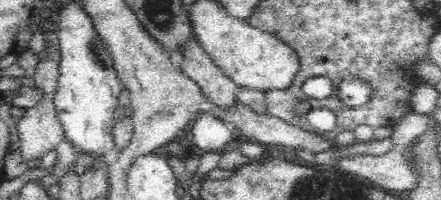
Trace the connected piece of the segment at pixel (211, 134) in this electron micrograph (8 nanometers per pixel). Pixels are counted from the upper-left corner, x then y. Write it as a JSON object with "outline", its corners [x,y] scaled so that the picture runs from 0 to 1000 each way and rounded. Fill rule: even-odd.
{"outline":[[[458,570],[458,590],[440,615],[435,640],[435,690],[442,725],[467,765],[492,765],[510,740],[510,720],[519,720],[540,680],[512,615],[488,595],[478,570]]]}

